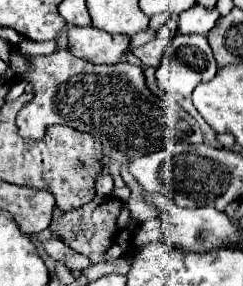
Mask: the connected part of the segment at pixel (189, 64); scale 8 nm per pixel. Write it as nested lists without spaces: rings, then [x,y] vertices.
[[[178,33],[162,55],[162,61],[156,69],[156,83],[158,83],[158,89],[166,93],[180,93],[184,97],[190,97],[198,83],[210,81],[214,75],[216,75],[216,59],[208,47],[206,35],[180,35]]]

